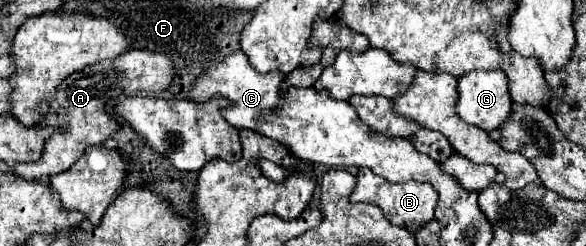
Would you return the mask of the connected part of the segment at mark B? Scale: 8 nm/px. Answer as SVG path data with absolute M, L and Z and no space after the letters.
M360 168L356 178L358 178L358 182L356 182L356 188L354 188L350 200L352 202L370 202L370 204L380 206L390 224L396 224L396 226L424 224L434 218L438 192L430 184L422 184L416 180L406 180L406 182L394 184L394 182L388 182L388 180L376 176L370 168Z

